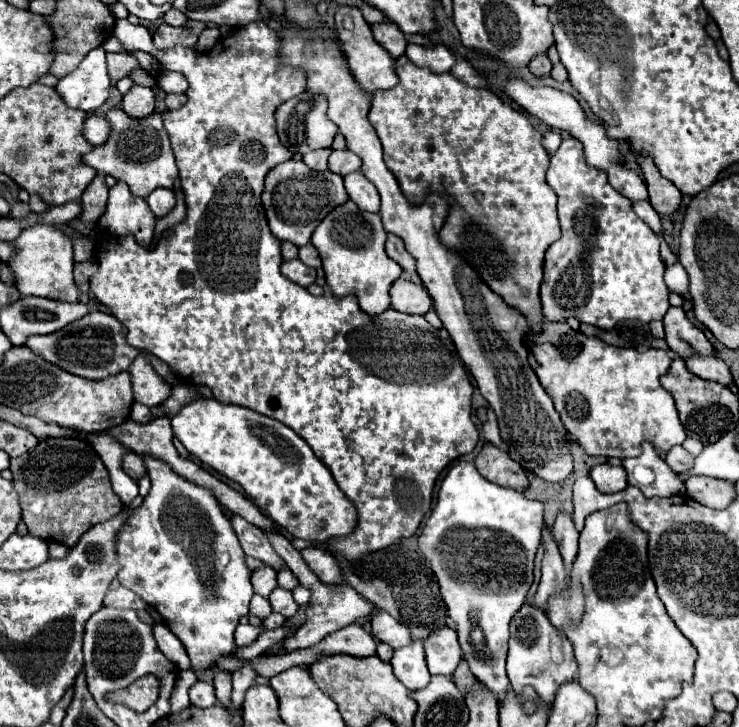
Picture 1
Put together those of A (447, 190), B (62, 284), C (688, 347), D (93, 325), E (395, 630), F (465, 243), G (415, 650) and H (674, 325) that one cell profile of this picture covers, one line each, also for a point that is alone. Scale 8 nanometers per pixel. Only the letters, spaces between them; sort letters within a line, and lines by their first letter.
A F
B
C H
D
E
G

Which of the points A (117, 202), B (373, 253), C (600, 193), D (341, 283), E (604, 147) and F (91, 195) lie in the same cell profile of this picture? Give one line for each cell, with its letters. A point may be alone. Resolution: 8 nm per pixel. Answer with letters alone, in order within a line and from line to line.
A
B D
C
E
F

